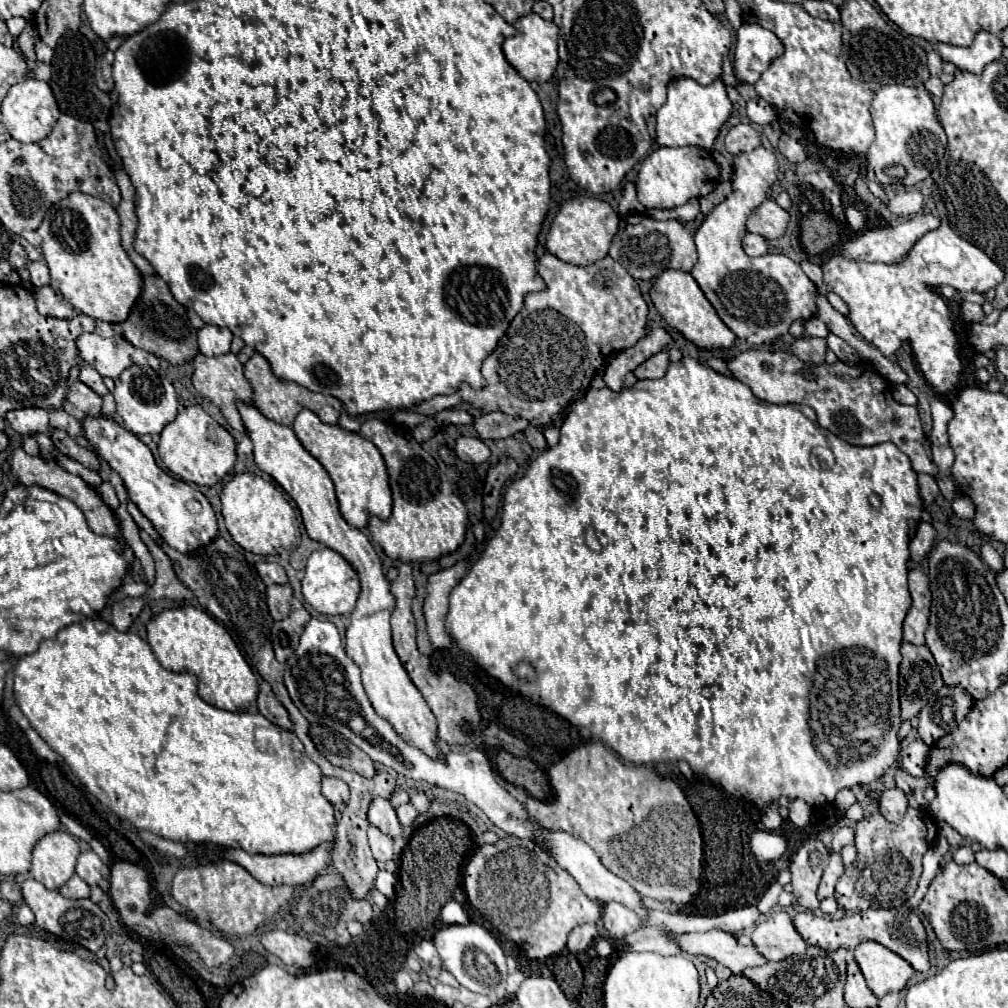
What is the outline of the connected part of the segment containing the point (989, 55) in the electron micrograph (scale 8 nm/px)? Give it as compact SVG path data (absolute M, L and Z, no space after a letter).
M978 31L976 39L970 47L938 43L938 53L940 53L942 61L950 61L958 69L964 69L964 71L970 71L976 75L980 75L988 63L1000 59L1002 49L1004 49L1004 45L1002 45L1000 37L992 35L988 31Z

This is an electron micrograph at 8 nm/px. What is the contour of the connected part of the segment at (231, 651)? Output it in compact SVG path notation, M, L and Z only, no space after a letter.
M182 605L162 611L148 623L148 643L164 669L188 671L198 677L198 695L226 711L248 711L256 701L258 681L228 631L204 609Z

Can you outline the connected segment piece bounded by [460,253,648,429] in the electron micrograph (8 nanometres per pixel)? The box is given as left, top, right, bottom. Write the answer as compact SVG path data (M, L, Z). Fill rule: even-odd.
M546 253L538 259L538 273L546 281L548 289L526 297L522 311L510 323L496 351L482 363L482 375L488 385L478 391L462 385L460 397L482 413L502 411L514 417L524 417L530 425L540 429L558 421L564 409L586 393L596 373L594 359L598 359L598 355L604 359L610 351L622 351L630 345L636 345L646 335L648 303L644 301L638 283L612 257L604 257L588 267L578 267L554 257L552 253Z

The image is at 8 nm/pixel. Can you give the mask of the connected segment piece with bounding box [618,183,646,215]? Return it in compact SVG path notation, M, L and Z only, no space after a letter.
M626 183L626 187L624 187L624 199L620 201L618 211L620 211L620 215L632 215L632 213L644 213L646 211L638 203L638 199L636 199L636 187L634 187L634 183Z

